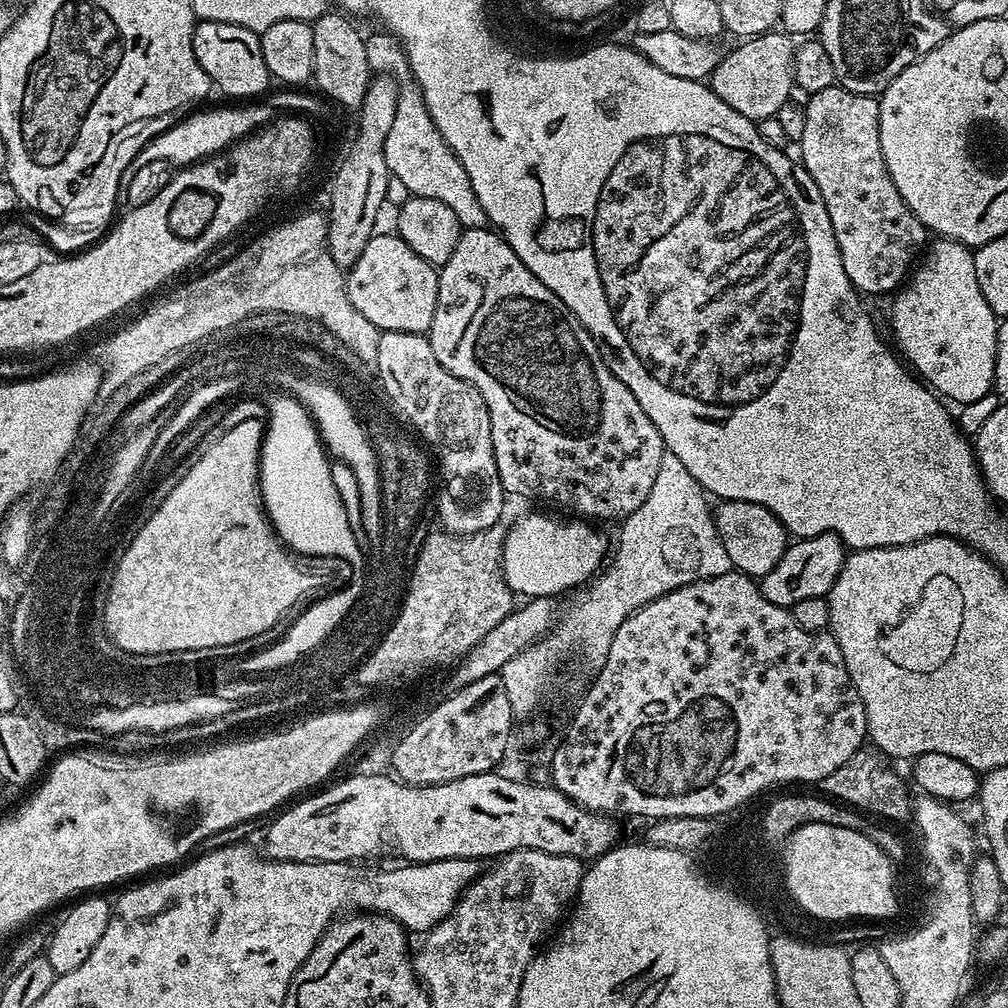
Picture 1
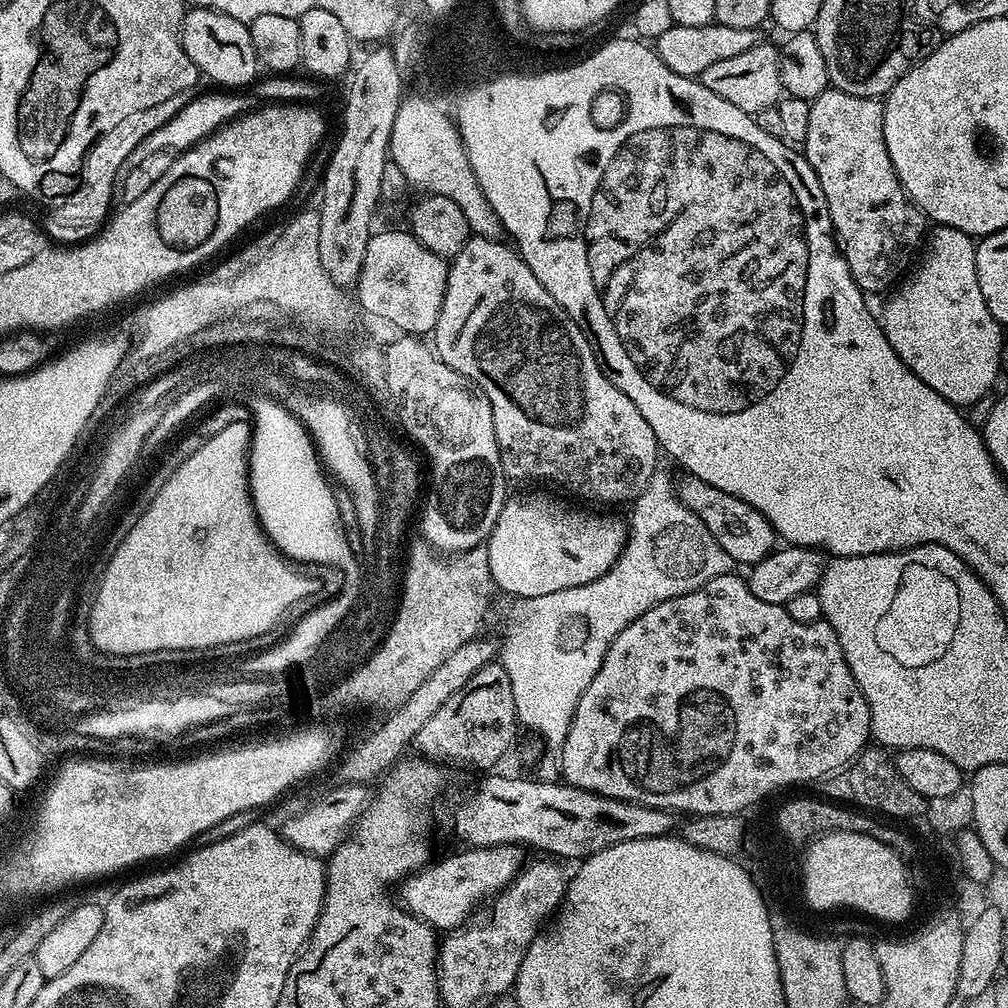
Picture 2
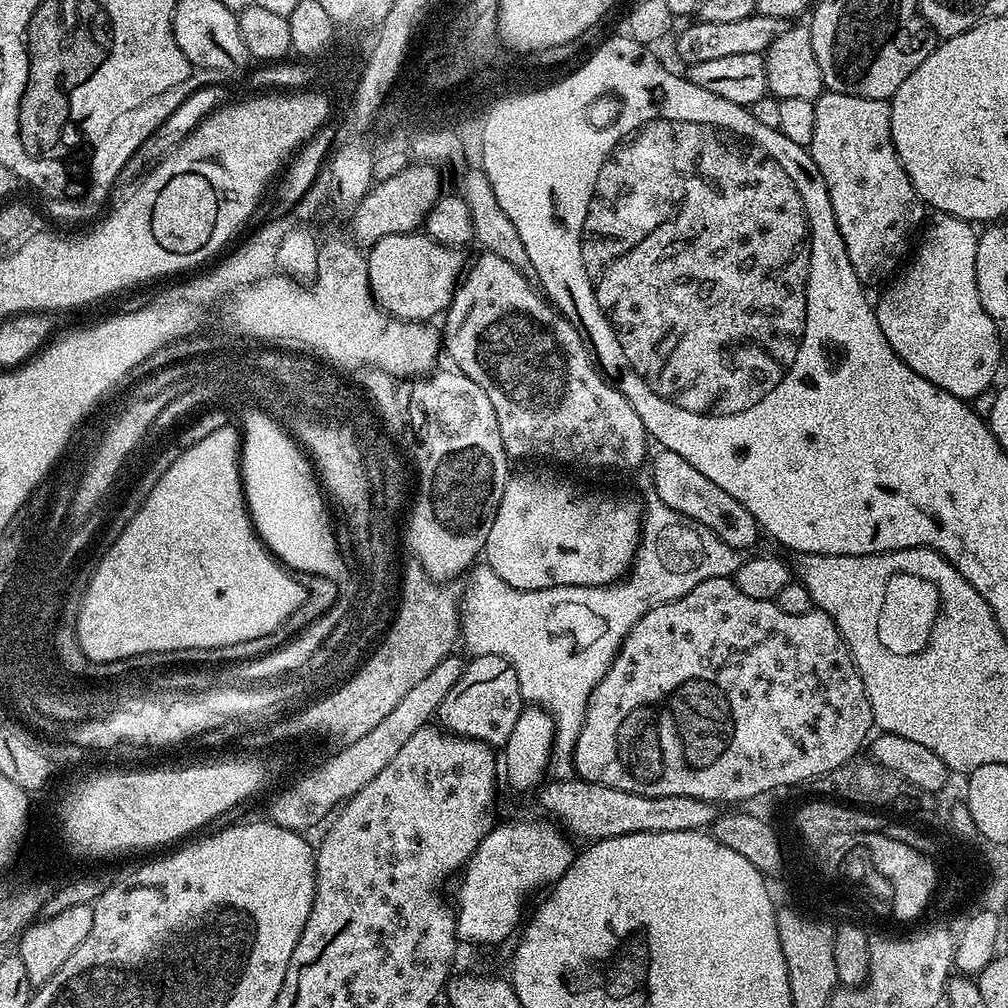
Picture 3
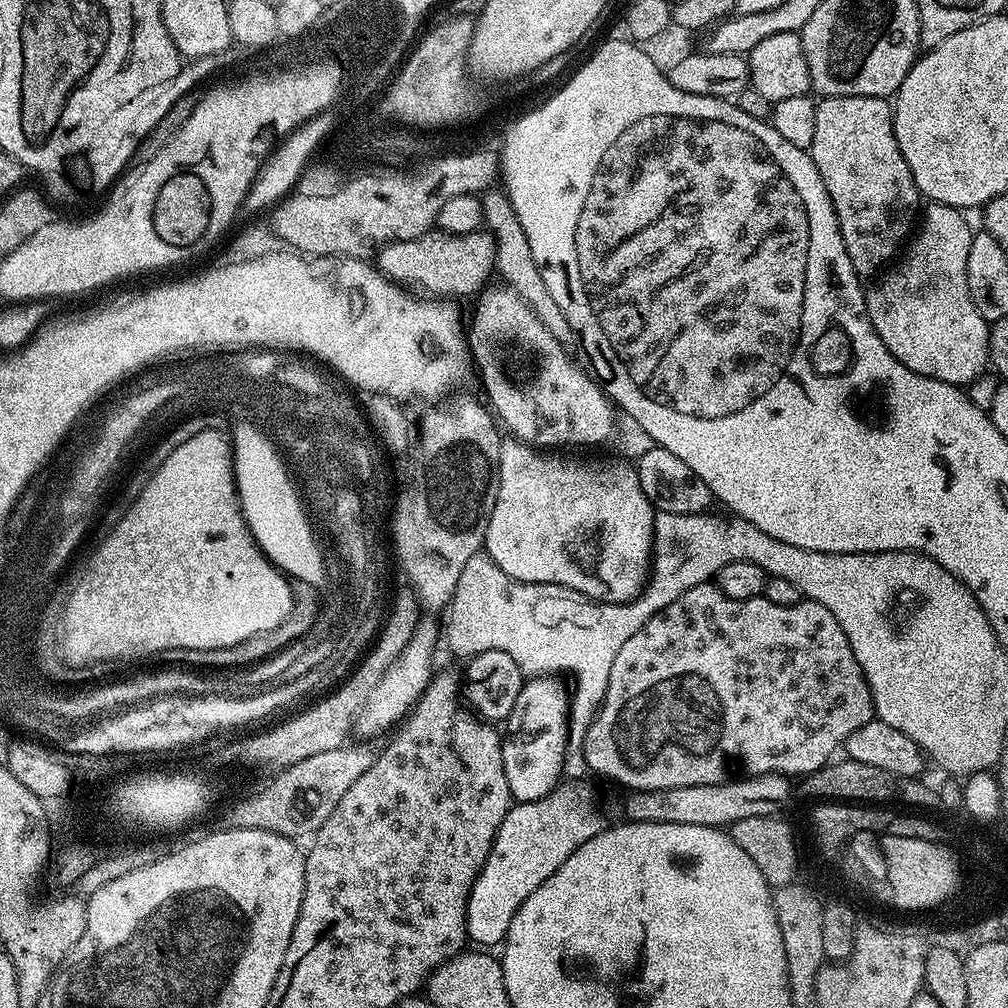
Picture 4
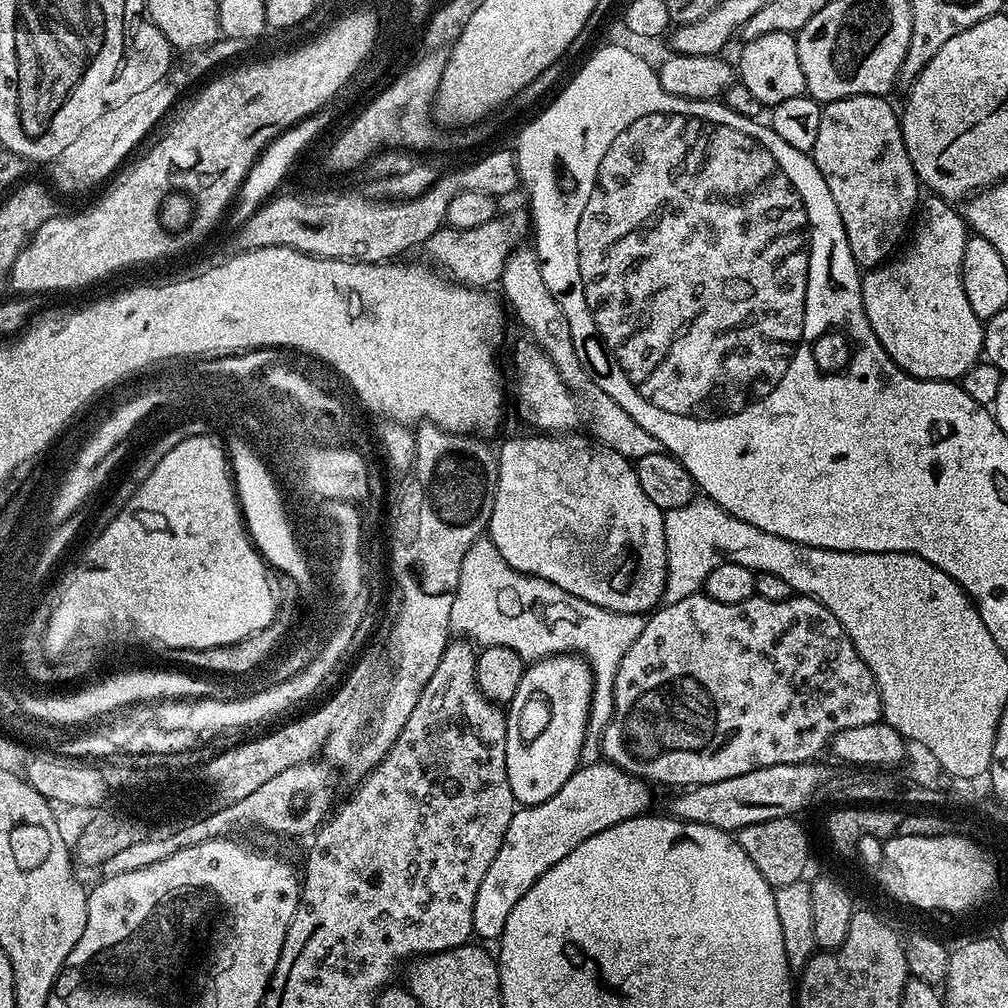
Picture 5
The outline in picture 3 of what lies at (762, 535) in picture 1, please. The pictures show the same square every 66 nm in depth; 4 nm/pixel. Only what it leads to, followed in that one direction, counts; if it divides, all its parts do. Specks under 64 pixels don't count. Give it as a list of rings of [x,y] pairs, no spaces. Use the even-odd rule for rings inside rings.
[[[663,450],[657,451],[657,453],[657,456],[653,455],[650,460],[652,488],[656,491],[653,492],[655,499],[670,506],[670,510],[706,526],[726,546],[743,550],[755,542],[756,536],[758,537],[758,525],[750,514],[750,510],[746,510],[746,506],[742,506],[742,502],[738,502],[738,498],[726,494],[726,490],[722,490],[722,486],[718,486],[715,482],[710,482],[710,478],[706,478],[706,474],[694,470],[694,466],[690,466],[690,462],[686,462],[686,458],[682,458],[682,454]]]

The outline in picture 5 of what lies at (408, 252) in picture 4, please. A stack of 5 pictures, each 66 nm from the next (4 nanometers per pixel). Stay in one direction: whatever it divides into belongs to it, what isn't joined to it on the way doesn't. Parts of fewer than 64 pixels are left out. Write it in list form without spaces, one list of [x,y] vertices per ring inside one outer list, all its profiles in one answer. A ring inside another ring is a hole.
[[[520,212],[513,214],[509,220],[497,218],[482,226],[474,226],[474,230],[456,231],[455,228],[441,226],[436,233],[422,246],[437,269],[443,270],[451,279],[467,284],[470,288],[487,289],[501,279],[503,268],[524,235],[529,235],[530,220]]]

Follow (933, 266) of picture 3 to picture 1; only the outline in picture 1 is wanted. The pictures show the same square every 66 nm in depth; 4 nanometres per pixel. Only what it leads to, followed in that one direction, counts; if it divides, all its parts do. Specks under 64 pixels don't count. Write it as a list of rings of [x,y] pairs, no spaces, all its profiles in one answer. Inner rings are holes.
[[[956,240],[933,241],[927,245],[910,279],[895,293],[892,336],[899,355],[919,379],[945,401],[963,406],[978,402],[978,398],[993,391],[998,317],[976,285],[973,249]]]

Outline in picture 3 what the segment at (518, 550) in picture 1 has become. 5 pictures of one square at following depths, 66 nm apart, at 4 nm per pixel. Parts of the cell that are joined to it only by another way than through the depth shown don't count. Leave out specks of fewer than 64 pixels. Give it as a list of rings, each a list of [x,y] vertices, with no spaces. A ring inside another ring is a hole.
[[[524,472],[509,479],[502,502],[498,502],[498,514],[494,514],[494,526],[490,526],[482,556],[488,559],[485,560],[487,567],[492,568],[502,582],[510,582],[510,586],[522,590],[542,590],[554,584],[602,588],[628,575],[640,548],[641,527],[642,508],[632,500],[587,492],[556,476],[531,476]]]

